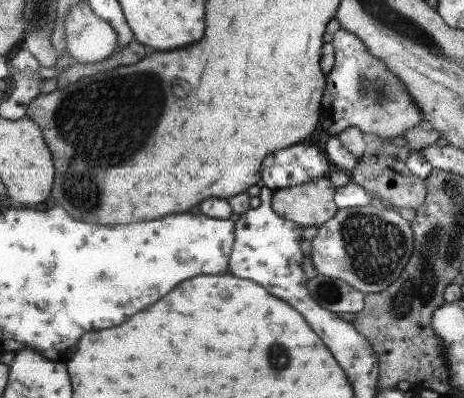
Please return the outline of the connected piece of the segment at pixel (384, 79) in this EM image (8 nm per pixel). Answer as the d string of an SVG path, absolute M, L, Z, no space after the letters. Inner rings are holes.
M344 28L329 39L335 49L334 68L327 74L327 87L323 98L324 131L338 136L348 127L356 127L368 139L399 142L410 129L425 125L422 111L407 92L405 83L393 75L378 56L370 54L362 39Z

